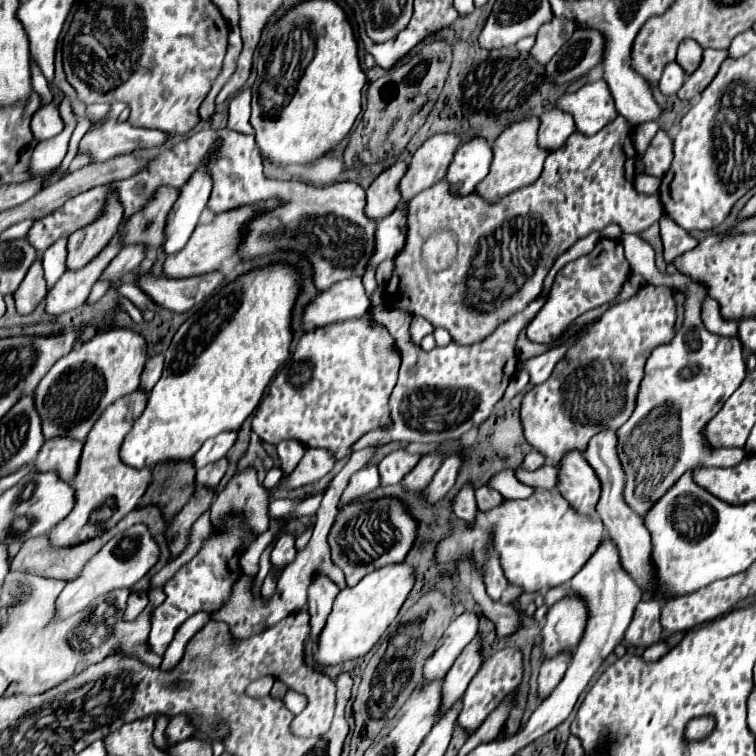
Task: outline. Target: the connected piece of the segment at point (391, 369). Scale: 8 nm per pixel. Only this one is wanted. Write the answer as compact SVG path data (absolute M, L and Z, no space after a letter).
M393 258L375 269L379 287L364 317L304 333L296 345L292 363L276 373L268 395L254 413L252 431L262 441L278 445L280 441L294 439L312 449L326 449L338 461L352 453L352 445L364 433L388 425L388 397L398 379L400 353L384 327L372 327L372 311L376 305L384 305L384 283L393 269Z

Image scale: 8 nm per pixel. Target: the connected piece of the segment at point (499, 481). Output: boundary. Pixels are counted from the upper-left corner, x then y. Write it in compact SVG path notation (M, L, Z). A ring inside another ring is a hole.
M512 471L498 473L496 477L490 479L490 485L494 485L494 489L500 491L506 499L528 499L534 493L534 489L518 481Z

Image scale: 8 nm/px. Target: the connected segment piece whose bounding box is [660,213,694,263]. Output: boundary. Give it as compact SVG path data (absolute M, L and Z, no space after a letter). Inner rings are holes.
M666 213L660 217L660 235L664 243L664 259L668 263L672 263L674 257L694 247L694 239L682 227L678 227Z

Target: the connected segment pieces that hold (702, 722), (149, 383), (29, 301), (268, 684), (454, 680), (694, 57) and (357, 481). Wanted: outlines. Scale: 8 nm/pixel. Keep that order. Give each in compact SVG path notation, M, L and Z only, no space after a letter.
M710 715L692 719L684 729L684 741L702 741L702 739L706 739L712 733L714 725L716 725L716 721Z
M154 355L148 359L144 373L142 373L142 383L140 383L140 387L144 387L144 391L150 391L156 385L156 381L160 379L162 363L164 363L164 355Z
M42 255L36 257L36 261L32 263L32 267L28 269L24 281L20 283L18 291L14 293L16 299L16 309L20 315L28 315L32 313L38 303L46 297L48 289L46 289L46 279L44 279L44 271L42 271Z
M274 677L256 679L256 681L246 689L246 695L248 695L248 697L256 697L256 699L258 699L258 697L264 697L264 695L270 693L272 685L274 685Z
M476 635L472 643L468 643L464 647L464 651L458 655L458 659L454 661L452 669L448 671L446 679L444 679L444 689L442 689L442 711L448 709L448 705L456 703L462 699L468 683L472 681L472 677L478 673L478 669L482 667L484 655L482 655L482 639Z
M682 41L678 47L676 63L686 71L686 75L692 75L702 61L702 49L696 45L696 41Z
M376 465L362 467L360 471L356 471L350 477L350 481L348 481L348 485L346 485L346 489L344 489L342 497L340 497L340 507L346 505L346 503L352 503L354 499L358 499L358 497L362 497L362 495L366 495L370 491L374 491L378 485L380 485L378 467Z

